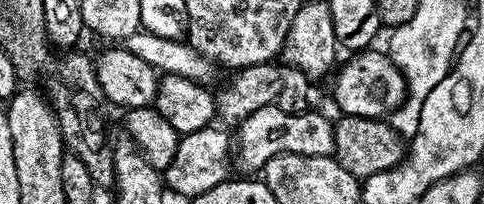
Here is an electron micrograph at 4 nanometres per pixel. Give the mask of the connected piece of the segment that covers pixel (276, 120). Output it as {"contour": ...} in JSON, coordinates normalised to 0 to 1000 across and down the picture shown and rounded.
{"contour":[[[574,510],[539,525],[523,544],[506,588],[490,618],[490,809],[504,828],[504,853],[533,853],[564,779],[583,750],[620,750],[640,770],[682,770],[692,745],[692,623],[686,578],[665,574],[659,554],[634,554],[636,544],[595,544],[591,529],[576,534]]]}

